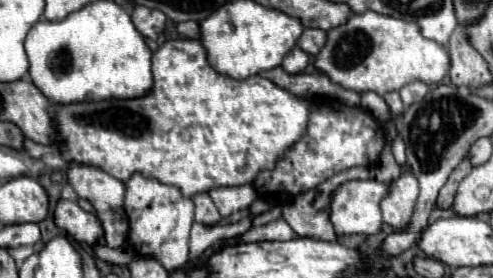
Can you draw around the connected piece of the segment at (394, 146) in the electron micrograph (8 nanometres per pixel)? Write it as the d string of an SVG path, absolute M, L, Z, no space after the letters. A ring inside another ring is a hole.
M397 135L393 141L391 141L391 151L395 155L395 161L399 165L405 165L405 143L401 139L401 135Z

